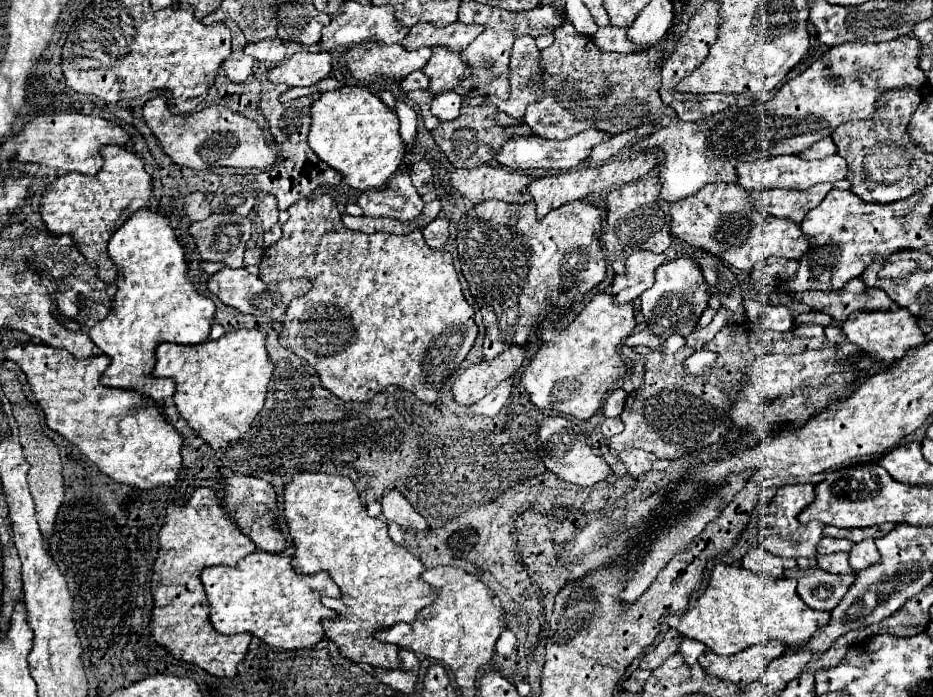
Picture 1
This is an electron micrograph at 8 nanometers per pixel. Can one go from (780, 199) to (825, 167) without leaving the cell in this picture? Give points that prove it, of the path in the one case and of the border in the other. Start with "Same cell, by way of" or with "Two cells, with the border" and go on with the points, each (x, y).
Two cells, with the border (752, 194), (757, 194), (758, 192), (764, 190), (773, 189), (807, 190), (808, 188), (815, 186), (816, 184), (826, 182), (833, 183)

